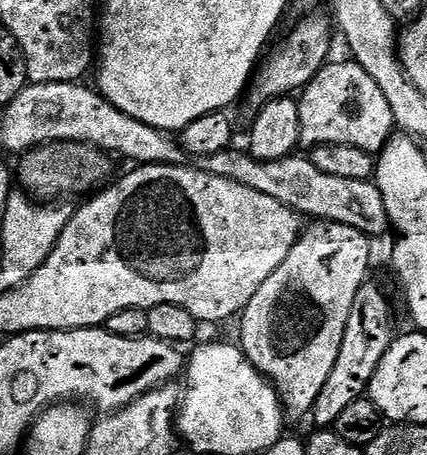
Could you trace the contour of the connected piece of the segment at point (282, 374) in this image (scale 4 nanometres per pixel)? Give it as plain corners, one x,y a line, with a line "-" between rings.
322,221
313,226
313,229
305,228
301,232
282,267
278,267
262,287
258,287
254,299
250,299
239,318
238,344
253,367
272,382
289,422
300,421
303,417
305,420
314,403
318,403
318,394
326,379
330,379
330,371
334,371
334,363
338,360
342,335
346,335
346,319
350,319
354,307
354,295
358,295
364,282
369,280
368,264
372,261
373,242
367,233
336,221

